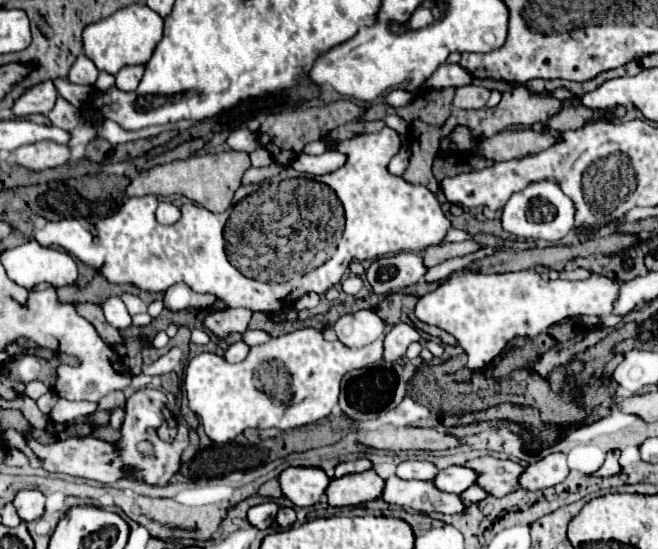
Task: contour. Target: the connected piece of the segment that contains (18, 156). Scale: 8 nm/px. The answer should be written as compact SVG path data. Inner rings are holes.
M37 141L37 143L15 149L7 161L11 165L17 163L21 167L41 171L41 169L65 165L69 159L71 159L69 145L59 145L55 141Z

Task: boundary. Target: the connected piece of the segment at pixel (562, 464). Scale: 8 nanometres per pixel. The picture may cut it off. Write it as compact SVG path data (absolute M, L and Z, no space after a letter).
M551 453L535 463L531 463L519 475L519 487L523 489L545 489L561 483L569 475L565 453Z

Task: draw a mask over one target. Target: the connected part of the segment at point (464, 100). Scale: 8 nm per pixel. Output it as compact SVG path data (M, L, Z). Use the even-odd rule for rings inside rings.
M465 85L465 87L459 87L455 91L453 107L457 107L457 109L481 109L481 107L485 107L489 95L491 95L491 91L485 87Z

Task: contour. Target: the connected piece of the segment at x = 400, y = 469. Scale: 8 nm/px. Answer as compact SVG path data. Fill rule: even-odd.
M401 461L397 465L397 477L401 479L423 479L429 481L437 475L437 467L429 461Z

